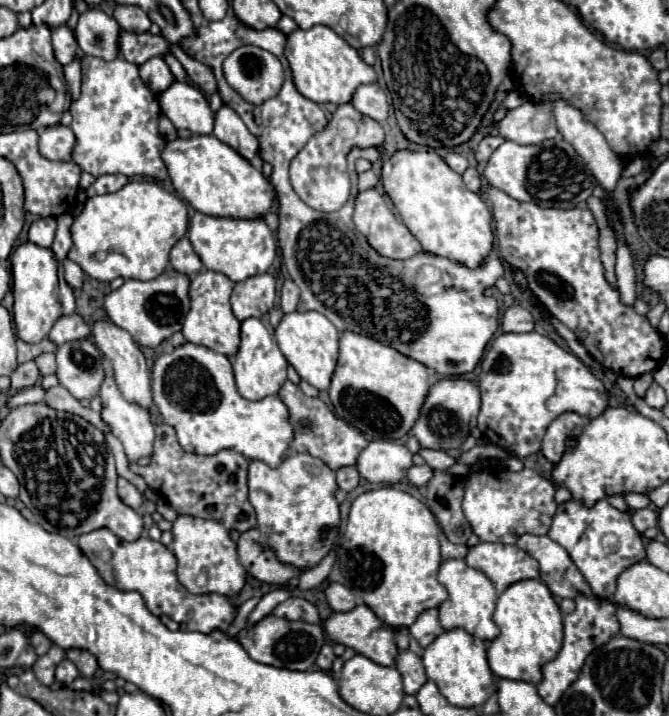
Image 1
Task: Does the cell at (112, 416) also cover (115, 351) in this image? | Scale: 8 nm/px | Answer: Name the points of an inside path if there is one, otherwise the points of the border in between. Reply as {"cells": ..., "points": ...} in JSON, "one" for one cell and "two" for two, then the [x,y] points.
{"cells":"two","points":[[103,358],[106,358],[111,363],[113,378],[116,380],[116,385],[124,399],[143,407],[148,411],[151,420],[155,423]]}

